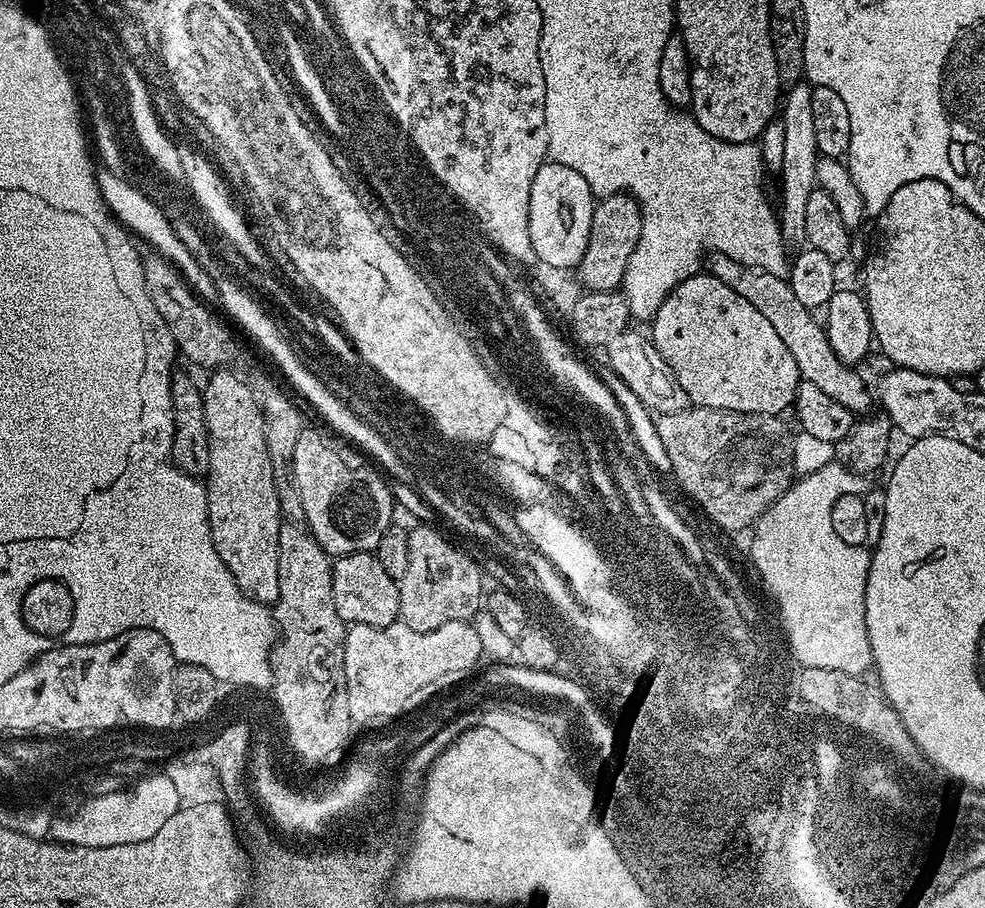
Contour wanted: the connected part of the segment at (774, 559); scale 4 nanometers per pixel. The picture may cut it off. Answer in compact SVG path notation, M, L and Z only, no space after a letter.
M827 464L793 482L760 515L750 532L752 564L757 574L764 579L769 594L775 599L775 609L785 605L789 608L798 606L798 612L802 612L802 624L824 624L824 640L840 640L840 648L815 648L814 645L796 644L796 656L800 656L800 660L808 660L808 664L818 670L860 672L860 668L868 664L870 638L866 630L866 578L872 553L863 544L850 546L850 542L842 542L842 538L834 534L834 526L830 523L830 510L834 510L834 502L846 494L861 495L865 488L865 477L850 471L845 464Z

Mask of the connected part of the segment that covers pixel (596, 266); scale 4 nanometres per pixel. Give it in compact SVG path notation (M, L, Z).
M623 192L603 197L592 209L592 225L590 226L590 242L586 246L586 254L582 254L582 262L576 265L575 275L580 275L583 286L590 292L615 292L623 285L626 266L630 262L630 254L638 246L638 238L642 238L642 214L640 203Z

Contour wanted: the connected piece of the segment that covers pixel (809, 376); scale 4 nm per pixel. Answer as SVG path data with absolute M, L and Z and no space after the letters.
M708 252L706 256L707 275L718 278L718 282L726 282L734 294L742 294L750 306L755 306L764 317L774 326L778 338L790 350L794 362L798 362L798 370L804 380L814 382L822 394L830 394L834 402L842 402L846 410L853 414L864 414L873 407L874 396L868 393L862 377L856 373L855 367L849 366L834 354L834 350L828 341L828 335L824 333L824 325L814 317L813 309L802 306L794 295L794 290L788 285L787 279L778 274L770 274L770 270L762 270L758 266L746 266L742 262L734 262L734 258L726 258L721 252Z

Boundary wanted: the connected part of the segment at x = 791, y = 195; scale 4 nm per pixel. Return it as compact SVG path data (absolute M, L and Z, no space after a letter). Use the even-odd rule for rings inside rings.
M807 82L795 84L787 89L786 95L782 100L782 107L779 109L778 118L782 122L782 135L786 139L782 142L782 166L778 173L780 179L780 204L778 200L778 219L780 221L780 233L784 237L785 245L803 245L806 234L806 202L810 194L818 187L816 182L816 162L818 159L818 142L814 139L814 117L810 98L812 97L813 85Z

